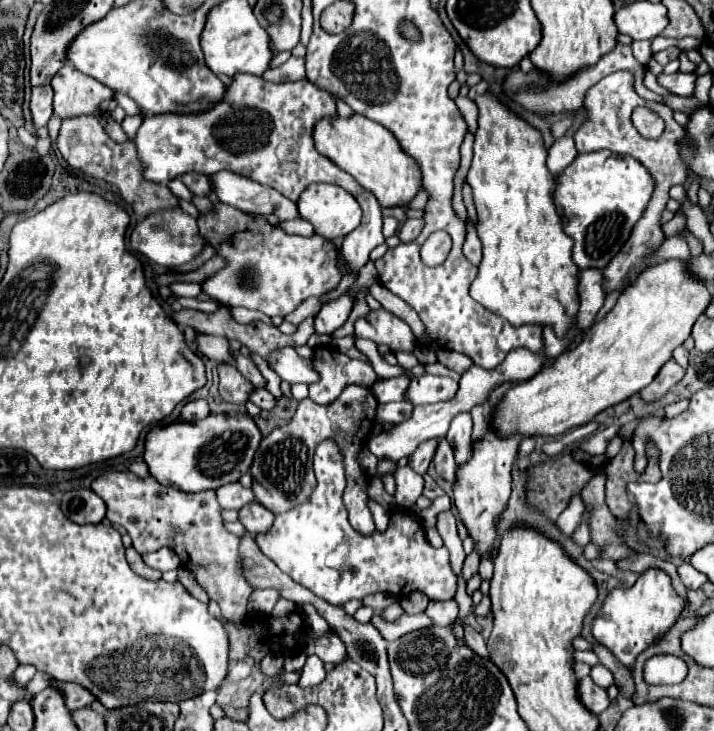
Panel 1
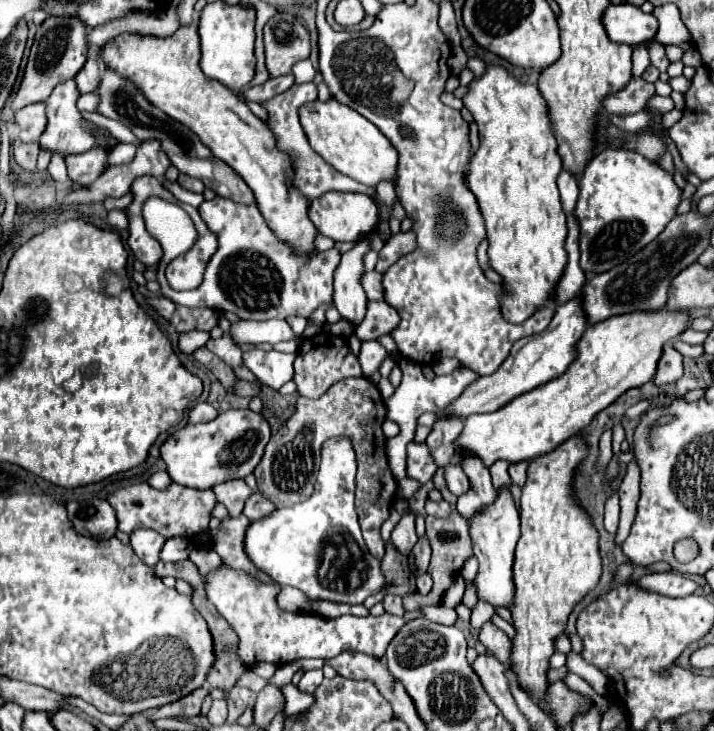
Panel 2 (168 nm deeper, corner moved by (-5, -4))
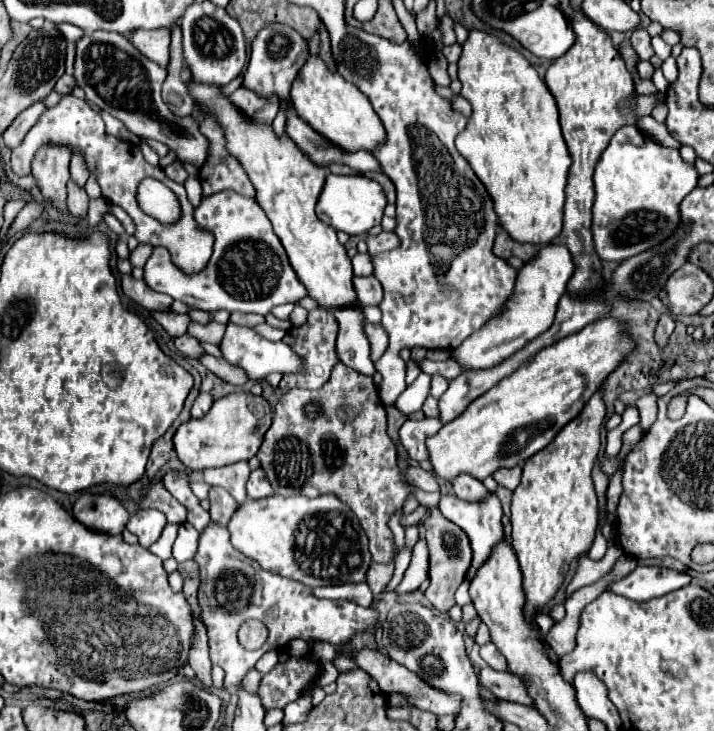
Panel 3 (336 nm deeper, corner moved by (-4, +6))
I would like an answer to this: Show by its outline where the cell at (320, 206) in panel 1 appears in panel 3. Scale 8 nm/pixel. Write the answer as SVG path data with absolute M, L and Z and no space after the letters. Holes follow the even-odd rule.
M328 174L322 194L316 204L316 216L332 226L334 230L342 230L350 236L354 234L366 234L372 226L380 224L384 216L384 206L386 206L386 196L380 188L378 182L366 178L366 176L338 176L338 174Z

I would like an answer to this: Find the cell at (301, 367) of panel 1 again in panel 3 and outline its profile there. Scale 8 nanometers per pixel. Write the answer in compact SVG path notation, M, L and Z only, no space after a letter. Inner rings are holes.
M228 322L228 328L226 328L226 334L224 334L224 340L220 342L220 350L224 354L224 360L228 360L230 364L236 364L242 370L246 370L250 380L262 380L272 372L288 374L288 372L296 372L300 368L300 358L284 342L270 342L270 340L258 336L252 328L234 326L230 322Z

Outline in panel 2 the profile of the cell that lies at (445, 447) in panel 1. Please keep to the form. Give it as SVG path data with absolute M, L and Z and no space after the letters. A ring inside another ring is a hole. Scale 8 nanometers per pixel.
M455 462L445 468L445 480L447 480L447 488L449 488L457 498L471 488L469 478L465 476L463 468L461 468L461 466L455 466Z

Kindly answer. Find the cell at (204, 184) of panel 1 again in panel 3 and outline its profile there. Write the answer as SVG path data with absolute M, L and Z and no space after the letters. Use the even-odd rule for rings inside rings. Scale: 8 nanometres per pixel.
M174 160L174 164L168 164L168 166L164 168L164 172L166 172L166 176L168 176L170 180L180 182L180 184L188 178L188 172L184 170L184 164L182 164L180 160Z

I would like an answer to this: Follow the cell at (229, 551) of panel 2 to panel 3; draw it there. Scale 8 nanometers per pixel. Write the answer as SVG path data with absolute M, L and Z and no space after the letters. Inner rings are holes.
M210 488L210 518L216 524L226 526L230 522L232 512L238 510L238 502L222 488Z

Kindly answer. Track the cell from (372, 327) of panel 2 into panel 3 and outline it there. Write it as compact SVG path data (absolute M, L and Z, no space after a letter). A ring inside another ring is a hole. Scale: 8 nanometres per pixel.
M374 276L354 278L354 290L358 294L360 304L366 304L366 306L378 306L384 296L382 284Z

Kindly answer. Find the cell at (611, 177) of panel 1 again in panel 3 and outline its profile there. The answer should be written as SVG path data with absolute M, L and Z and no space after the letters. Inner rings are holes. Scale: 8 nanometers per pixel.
M622 126L610 140L608 148L602 152L594 170L594 204L592 204L592 236L594 250L602 260L622 262L636 256L662 240L666 240L678 226L678 206L686 194L696 188L698 174L696 168L680 158L678 150L664 148L662 144L650 140L636 126Z

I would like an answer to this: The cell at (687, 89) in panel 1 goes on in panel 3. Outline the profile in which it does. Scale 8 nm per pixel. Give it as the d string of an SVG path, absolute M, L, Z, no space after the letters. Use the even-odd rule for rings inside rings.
M670 56L668 60L664 60L664 64L662 64L662 72L664 72L664 76L666 76L666 80L672 84L676 78L678 78L678 66L676 66L676 60Z

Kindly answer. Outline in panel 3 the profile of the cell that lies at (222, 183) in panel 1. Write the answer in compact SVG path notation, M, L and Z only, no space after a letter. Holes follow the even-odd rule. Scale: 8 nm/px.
M86 32L86 36L76 46L76 64L74 64L74 78L78 86L86 92L86 98L108 110L114 118L122 120L124 126L140 138L158 140L166 144L180 162L194 164L200 168L206 162L206 136L198 132L198 120L194 116L176 116L170 108L162 102L160 86L166 78L168 70L154 64L150 58L140 54L126 36L118 32Z

